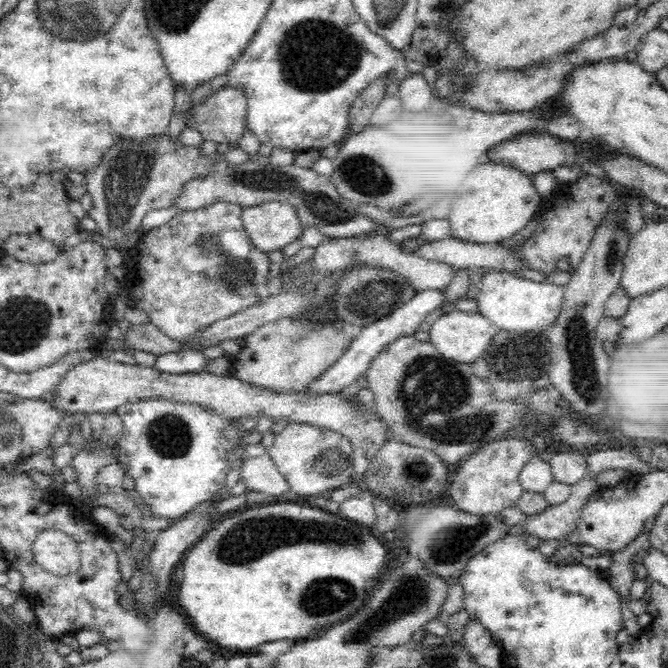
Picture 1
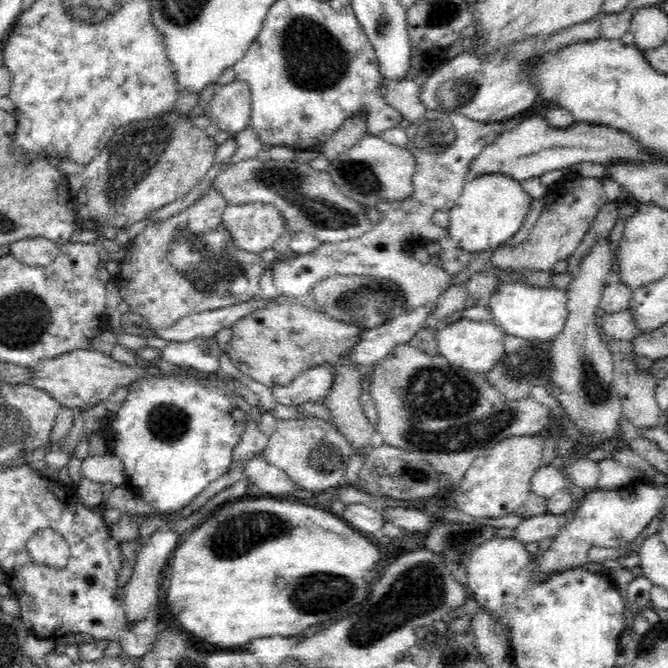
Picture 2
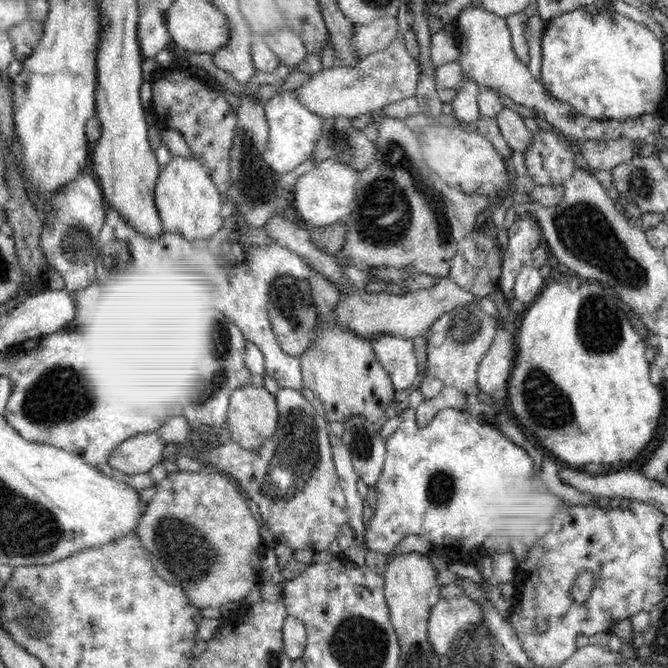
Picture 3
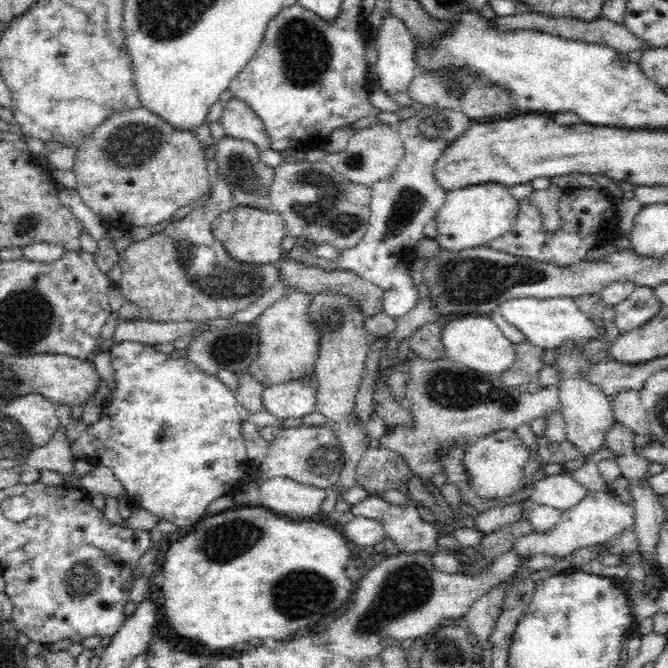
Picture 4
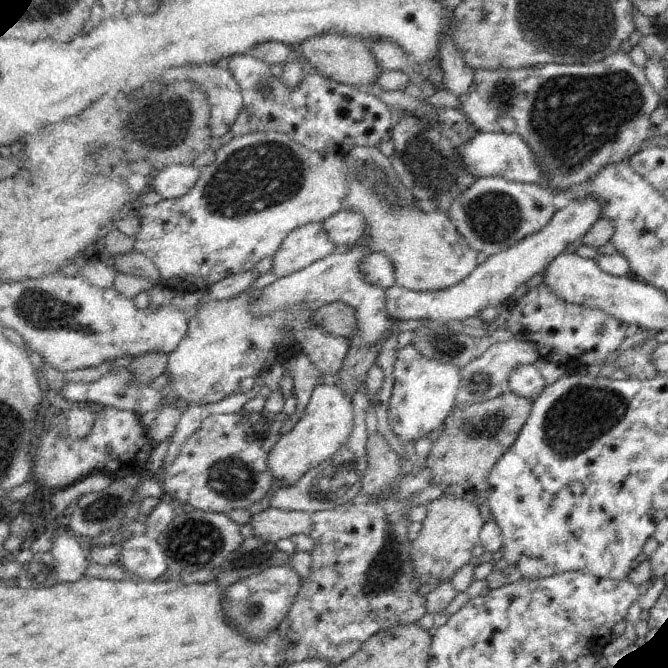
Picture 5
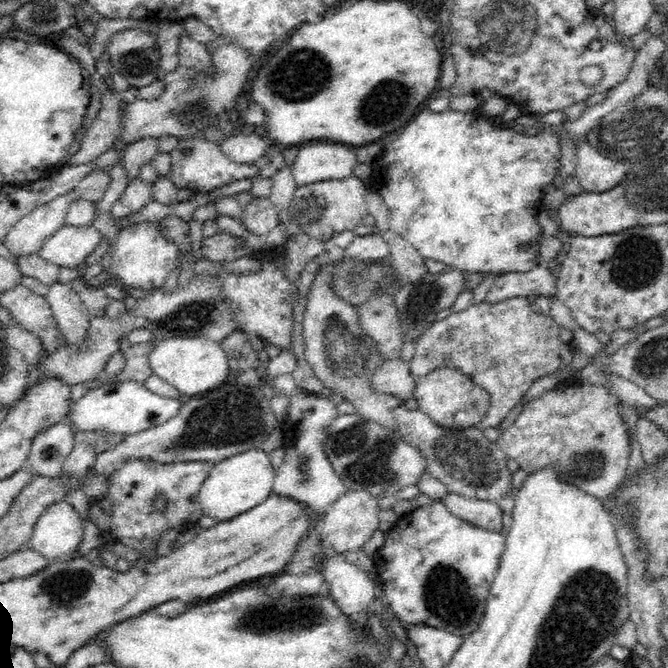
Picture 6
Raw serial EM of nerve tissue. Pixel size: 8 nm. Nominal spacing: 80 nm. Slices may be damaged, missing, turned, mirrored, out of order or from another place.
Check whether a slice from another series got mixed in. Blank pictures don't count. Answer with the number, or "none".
5

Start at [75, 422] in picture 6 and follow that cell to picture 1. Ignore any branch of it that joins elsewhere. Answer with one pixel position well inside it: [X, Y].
[511, 303]

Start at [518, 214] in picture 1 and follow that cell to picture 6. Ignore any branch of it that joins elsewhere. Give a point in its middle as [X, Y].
[236, 483]

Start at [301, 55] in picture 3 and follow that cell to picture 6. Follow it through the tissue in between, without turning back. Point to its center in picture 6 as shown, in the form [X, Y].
[50, 447]

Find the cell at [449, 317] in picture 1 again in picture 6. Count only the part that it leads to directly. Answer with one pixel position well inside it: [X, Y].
[192, 365]

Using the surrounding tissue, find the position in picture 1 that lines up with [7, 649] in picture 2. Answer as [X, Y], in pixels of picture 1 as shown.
[14, 650]

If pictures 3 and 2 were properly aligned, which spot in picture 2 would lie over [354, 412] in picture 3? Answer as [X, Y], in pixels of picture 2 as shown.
[243, 341]

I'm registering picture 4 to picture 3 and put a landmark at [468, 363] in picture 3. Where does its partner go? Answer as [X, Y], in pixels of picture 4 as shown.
[289, 467]

